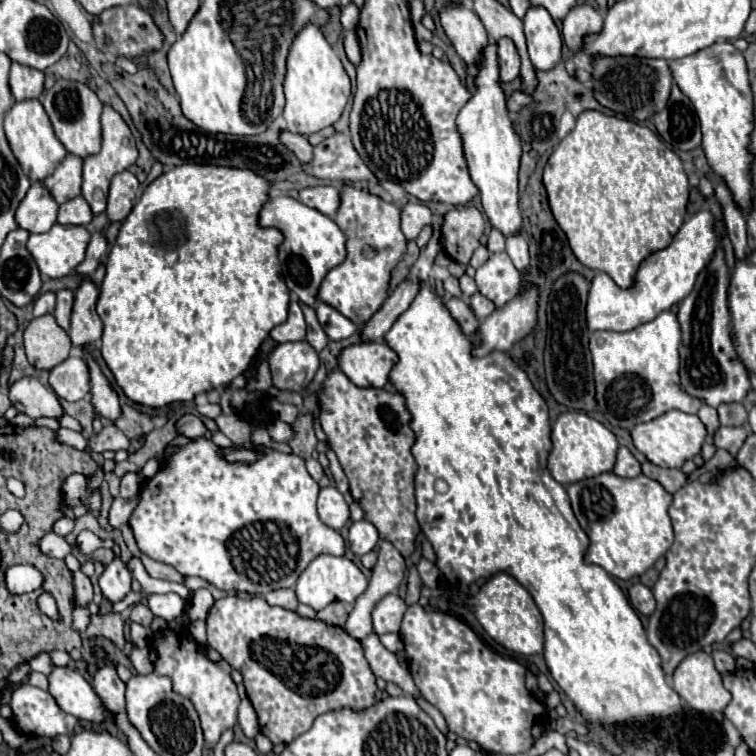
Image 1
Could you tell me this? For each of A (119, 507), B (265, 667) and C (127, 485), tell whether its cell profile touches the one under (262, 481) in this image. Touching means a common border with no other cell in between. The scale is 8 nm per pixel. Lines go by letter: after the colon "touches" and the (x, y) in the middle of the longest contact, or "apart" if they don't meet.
A: touches (135, 507)
B: touches (245, 592)
C: touches (139, 484)

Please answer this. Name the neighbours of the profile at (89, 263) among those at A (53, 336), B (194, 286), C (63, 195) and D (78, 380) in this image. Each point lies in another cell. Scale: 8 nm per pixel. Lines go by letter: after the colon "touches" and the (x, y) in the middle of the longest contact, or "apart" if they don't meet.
A: apart
B: touches (108, 254)
C: apart
D: apart

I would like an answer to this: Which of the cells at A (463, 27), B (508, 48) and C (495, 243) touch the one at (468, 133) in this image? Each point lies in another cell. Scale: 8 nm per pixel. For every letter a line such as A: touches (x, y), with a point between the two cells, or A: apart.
A: touches (482, 54)
B: touches (497, 61)
C: touches (499, 231)

